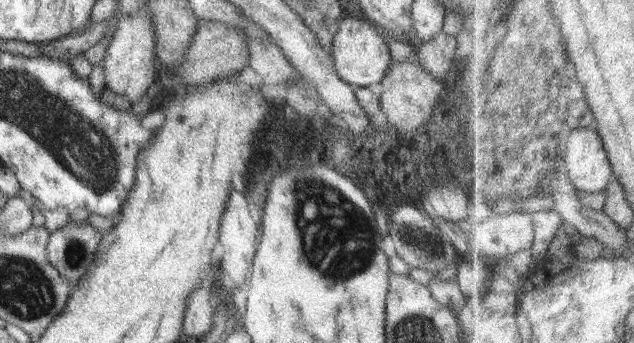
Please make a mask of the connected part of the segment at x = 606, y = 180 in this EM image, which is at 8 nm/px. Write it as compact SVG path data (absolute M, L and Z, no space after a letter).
M591 127L572 131L565 167L580 191L607 191L617 180L604 138L597 129Z

